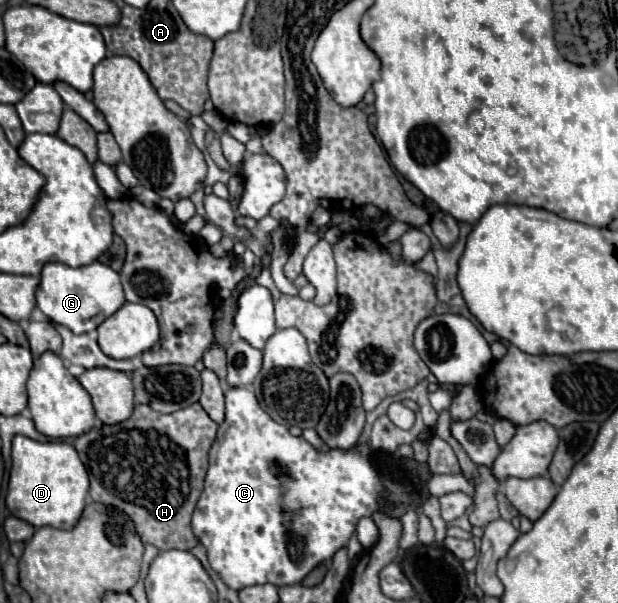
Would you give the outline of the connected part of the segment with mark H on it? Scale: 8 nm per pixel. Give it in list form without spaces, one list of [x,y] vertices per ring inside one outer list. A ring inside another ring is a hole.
[[[138,404],[128,420],[114,426],[92,428],[90,432],[78,436],[74,444],[90,476],[90,498],[130,516],[144,544],[152,544],[158,550],[192,550],[198,544],[198,538],[190,528],[190,518],[202,492],[208,470],[208,450],[216,438],[216,430],[218,424],[200,404],[192,404],[174,414],[160,414],[146,404]]]

